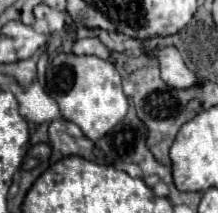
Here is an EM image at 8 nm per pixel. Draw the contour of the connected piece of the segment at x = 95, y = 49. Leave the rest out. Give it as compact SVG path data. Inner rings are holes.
M86 37L86 39L76 41L74 47L72 47L72 53L76 53L76 55L96 55L96 57L102 57L102 59L110 57L110 51L102 45L102 41L98 37Z

